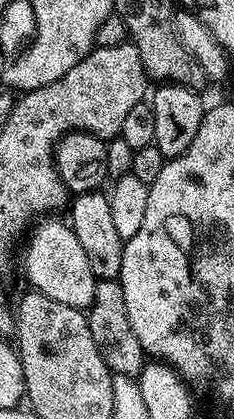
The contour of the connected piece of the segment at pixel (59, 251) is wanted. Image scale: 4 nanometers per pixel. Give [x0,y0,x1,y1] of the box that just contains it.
[21,217,98,309]

